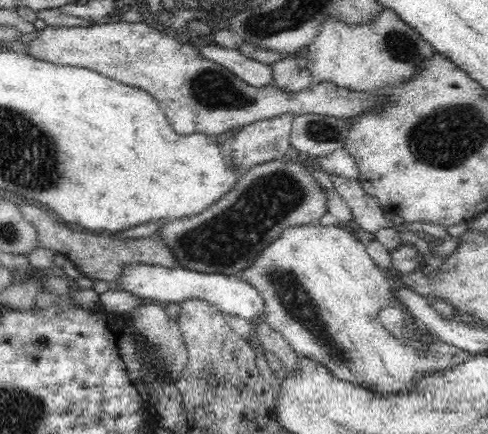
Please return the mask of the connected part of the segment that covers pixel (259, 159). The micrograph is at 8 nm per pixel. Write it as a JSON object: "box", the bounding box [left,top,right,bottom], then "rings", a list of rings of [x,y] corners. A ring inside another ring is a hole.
{"box":[230,114,294,168],"rings":[[[294,114],[260,120],[246,125],[233,139],[230,148],[237,168],[252,168],[259,163],[273,161],[291,147],[290,130]]]}

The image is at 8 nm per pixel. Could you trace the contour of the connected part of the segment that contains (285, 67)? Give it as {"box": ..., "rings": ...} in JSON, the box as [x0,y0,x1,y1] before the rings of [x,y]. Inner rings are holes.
{"box":[269,55,312,94],"rings":[[[292,55],[272,62],[269,66],[272,69],[272,75],[274,75],[274,85],[280,90],[284,90],[286,94],[296,94],[312,84],[310,71],[307,68],[300,70]]]}

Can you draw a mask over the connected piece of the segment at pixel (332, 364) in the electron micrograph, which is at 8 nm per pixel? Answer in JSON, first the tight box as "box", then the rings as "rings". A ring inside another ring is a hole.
{"box":[239,223,472,397],"rings":[[[314,223],[290,227],[256,257],[252,266],[241,272],[239,277],[248,281],[264,301],[264,322],[279,332],[298,355],[326,368],[326,373],[334,379],[360,385],[380,397],[409,393],[420,377],[457,367],[470,360],[472,355],[469,352],[442,342],[425,326],[417,323],[396,289],[392,289],[384,271],[368,256],[366,245],[346,229]],[[394,305],[402,307],[406,313],[402,319],[404,329],[408,331],[408,340],[394,336],[378,318],[382,309]]]}

